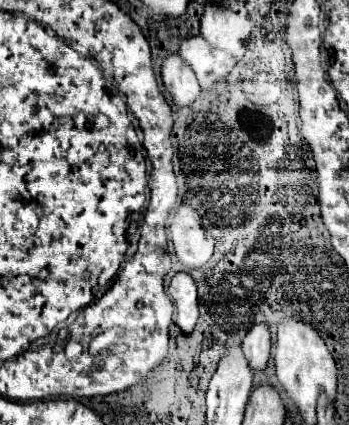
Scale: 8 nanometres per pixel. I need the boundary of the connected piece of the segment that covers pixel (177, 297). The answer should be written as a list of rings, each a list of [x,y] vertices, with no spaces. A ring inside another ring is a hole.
[[[179,271],[173,275],[171,283],[169,283],[169,295],[175,303],[177,309],[177,325],[183,333],[191,333],[199,311],[197,311],[197,285],[193,281],[193,277],[185,271]]]

